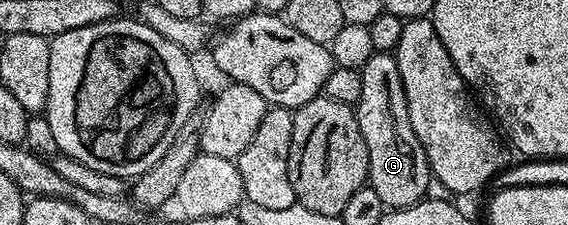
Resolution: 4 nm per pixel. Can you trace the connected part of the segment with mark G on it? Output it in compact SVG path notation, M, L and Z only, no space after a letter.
M376 51L361 70L361 95L354 105L361 139L367 148L367 179L377 199L388 209L408 209L428 196L427 184L432 184L431 167L421 155L415 132L409 123L407 100L394 56Z

